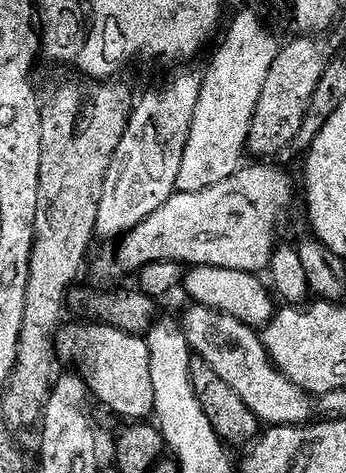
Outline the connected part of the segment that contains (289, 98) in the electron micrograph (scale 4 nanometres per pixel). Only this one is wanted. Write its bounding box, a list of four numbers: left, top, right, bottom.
[246,39,329,161]

